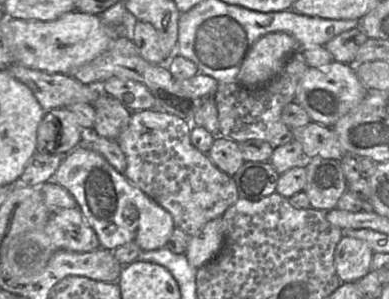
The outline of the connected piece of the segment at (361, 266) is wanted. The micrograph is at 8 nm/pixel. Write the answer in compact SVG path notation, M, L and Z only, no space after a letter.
M343 236L334 252L335 269L342 283L357 282L371 271L373 250L363 240Z

